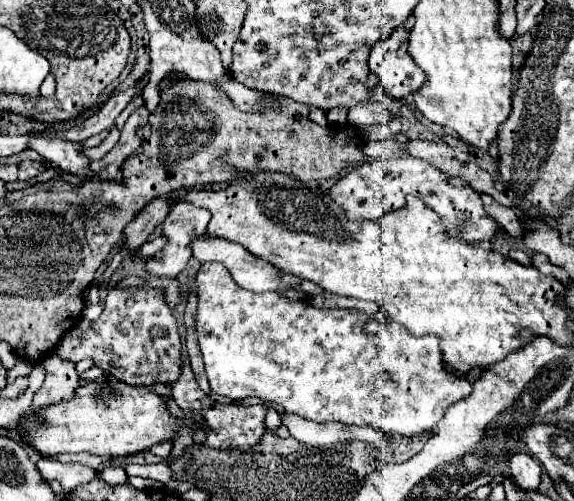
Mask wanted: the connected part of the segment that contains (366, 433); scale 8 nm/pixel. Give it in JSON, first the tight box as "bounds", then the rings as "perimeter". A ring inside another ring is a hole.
{"bounds":[281,413,389,451],"perimeter":[[[281,413],[281,423],[289,429],[291,437],[307,447],[329,447],[339,441],[351,441],[361,439],[373,445],[379,451],[385,451],[389,447],[389,437],[383,435],[383,431],[373,431],[371,427],[349,427],[341,423],[317,423],[309,421],[305,417],[299,417],[295,413]]]}

